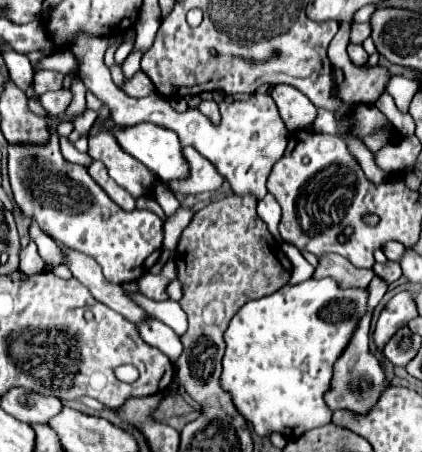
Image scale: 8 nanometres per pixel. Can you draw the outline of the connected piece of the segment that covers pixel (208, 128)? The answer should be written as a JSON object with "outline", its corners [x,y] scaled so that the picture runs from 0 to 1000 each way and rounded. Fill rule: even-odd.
{"outline":[[[194,75],[185,84],[175,84],[175,93],[166,97],[166,111],[185,124],[190,133],[190,164],[199,168],[199,190],[227,208],[246,230],[261,235],[261,248],[265,248],[265,265],[280,274],[280,279],[313,279],[313,274],[332,274],[332,270],[360,270],[360,274],[374,274],[384,283],[398,283],[398,288],[412,288],[422,296],[422,310],[431,314],[431,323],[455,323],[464,327],[483,350],[493,350],[517,376],[521,385],[545,403],[545,416],[559,434],[573,434],[573,429],[602,429],[607,442],[621,442],[630,434],[630,398],[635,398],[635,385],[649,367],[654,354],[668,350],[673,332],[678,332],[678,319],[682,319],[682,288],[659,252],[659,239],[654,239],[654,226],[640,217],[640,208],[545,208],[545,212],[531,212],[531,221],[521,226],[521,252],[526,252],[526,265],[521,274],[507,274],[493,257],[483,257],[474,243],[455,243],[445,239],[441,248],[417,248],[403,230],[398,230],[398,217],[389,217],[384,208],[374,204],[360,204],[355,212],[346,217],[308,217],[303,208],[294,208],[284,195],[275,195],[275,186],[265,181],[261,173],[261,155],[246,146],[242,128],[246,128],[246,115],[256,106],[251,97],[256,88],[251,84],[237,84],[237,80],[213,80],[213,75]]]}

